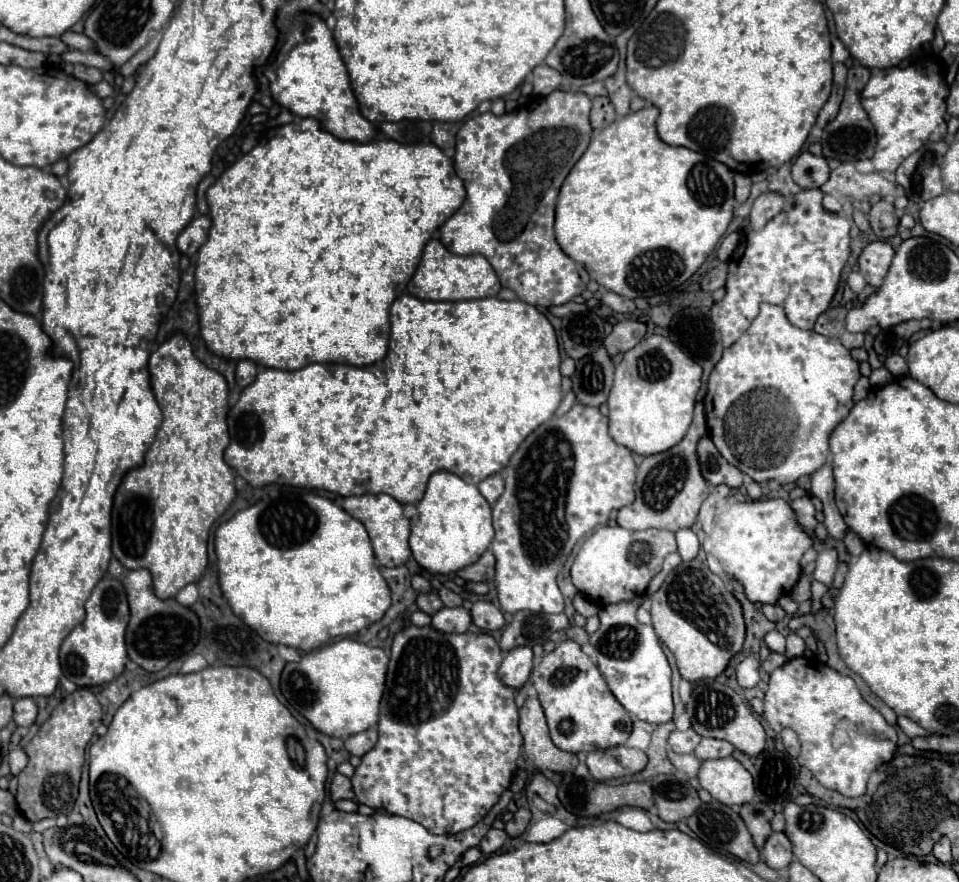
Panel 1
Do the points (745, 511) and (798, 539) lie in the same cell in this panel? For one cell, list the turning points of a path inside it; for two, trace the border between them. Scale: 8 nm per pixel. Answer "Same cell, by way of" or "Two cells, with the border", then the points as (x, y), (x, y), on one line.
Same cell, by way of (770, 546)

